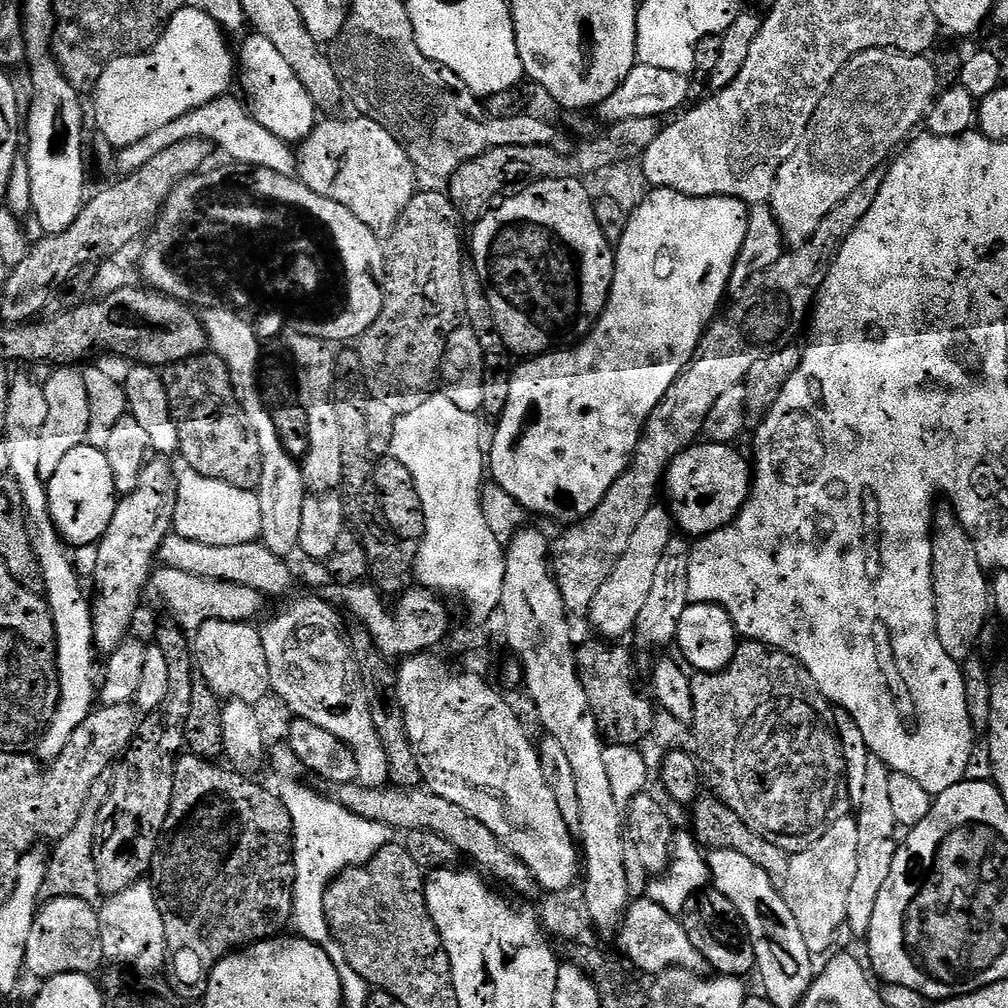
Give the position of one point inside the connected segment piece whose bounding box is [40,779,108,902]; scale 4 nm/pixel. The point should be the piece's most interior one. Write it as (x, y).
(71, 872)

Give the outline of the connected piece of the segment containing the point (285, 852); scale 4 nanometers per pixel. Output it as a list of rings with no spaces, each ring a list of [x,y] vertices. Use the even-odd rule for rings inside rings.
[[[184,754],[177,759],[170,814],[152,860],[157,904],[165,922],[170,953],[171,979],[181,989],[199,989],[217,962],[249,944],[281,935],[292,919],[296,854],[292,846],[290,814],[275,791],[228,768],[219,768],[211,759],[195,754]]]

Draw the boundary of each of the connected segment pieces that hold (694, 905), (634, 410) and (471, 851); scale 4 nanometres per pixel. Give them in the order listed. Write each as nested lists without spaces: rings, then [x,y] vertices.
[[[709,886],[692,895],[684,907],[682,923],[690,942],[694,942],[694,950],[702,954],[705,965],[709,969],[712,967],[713,973],[744,978],[748,971],[751,973],[755,969],[756,955],[746,922],[734,902],[730,902],[726,894],[716,891],[715,887]]]
[[[653,187],[641,204],[630,213],[628,232],[622,234],[622,242],[615,245],[616,273],[612,279],[612,289],[604,313],[592,329],[592,333],[571,346],[545,352],[542,356],[534,356],[515,365],[510,382],[510,398],[506,402],[506,410],[495,421],[496,433],[492,436],[492,449],[488,452],[488,460],[492,463],[491,479],[498,486],[502,486],[502,490],[506,490],[510,498],[518,501],[524,507],[525,513],[537,512],[538,515],[549,516],[552,520],[579,522],[598,507],[602,498],[606,498],[606,490],[610,490],[610,486],[614,486],[614,482],[618,482],[621,474],[628,469],[640,441],[640,432],[644,429],[644,423],[648,421],[648,415],[654,410],[654,406],[658,406],[658,402],[662,402],[666,390],[670,390],[678,374],[696,355],[700,337],[725,303],[724,292],[729,291],[728,283],[732,277],[734,262],[746,238],[748,210],[748,204],[734,197],[692,197],[675,192],[674,189]]]
[[[353,782],[335,785],[334,799],[346,810],[350,810],[370,822],[382,822],[397,833],[407,834],[426,830],[446,838],[446,842],[450,842],[450,846],[454,846],[460,851],[461,857],[468,859],[469,856],[473,860],[471,863],[477,869],[483,870],[489,877],[497,876],[502,883],[509,884],[516,892],[521,892],[524,898],[528,898],[532,891],[537,891],[538,885],[534,874],[515,854],[506,850],[506,846],[502,842],[498,842],[498,838],[494,838],[494,834],[490,834],[490,830],[486,830],[486,826],[482,826],[482,822],[478,822],[478,818],[474,818],[474,814],[466,814],[466,810],[462,810],[462,806],[454,806],[454,802],[446,802],[446,798],[429,792],[427,787],[367,788],[359,782]]]

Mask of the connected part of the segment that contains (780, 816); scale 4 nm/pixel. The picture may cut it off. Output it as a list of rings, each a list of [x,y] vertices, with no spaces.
[[[744,640],[737,643],[734,658],[721,672],[696,672],[692,676],[692,693],[694,694],[694,714],[692,715],[690,731],[696,735],[694,752],[702,765],[702,776],[706,781],[707,787],[709,784],[713,788],[711,791],[714,796],[721,800],[722,803],[725,803],[734,815],[742,818],[742,822],[754,834],[766,838],[766,842],[774,842],[774,846],[778,846],[789,854],[800,852],[803,847],[798,846],[800,838],[796,838],[796,836],[802,836],[802,832],[812,830],[812,826],[816,826],[816,822],[826,814],[828,804],[836,804],[836,802],[832,802],[834,790],[822,786],[822,770],[824,770],[824,766],[828,766],[830,760],[834,764],[836,747],[840,744],[840,742],[834,742],[834,740],[840,740],[840,738],[834,738],[836,714],[833,705],[829,704],[828,699],[818,690],[814,678],[810,678],[808,671],[796,659],[782,650],[771,648],[768,644],[763,644],[757,640]]]

